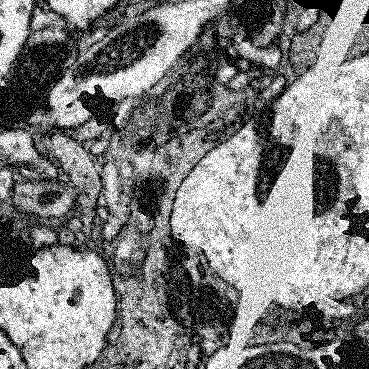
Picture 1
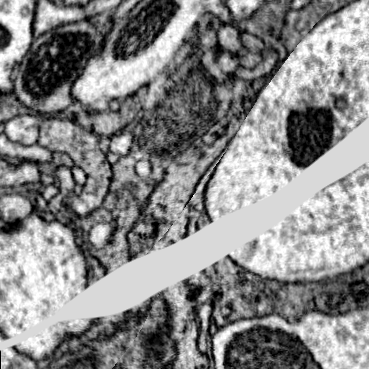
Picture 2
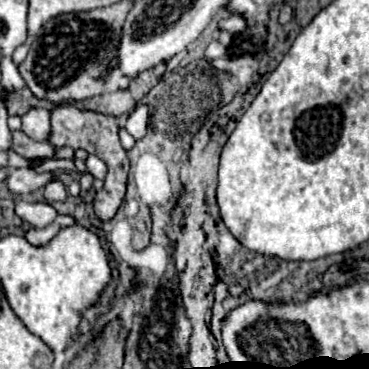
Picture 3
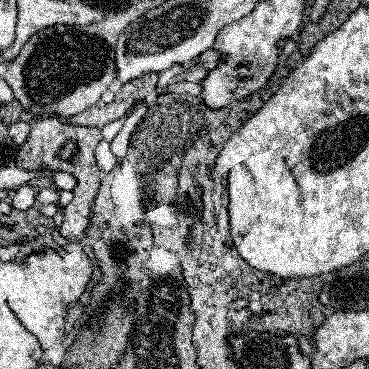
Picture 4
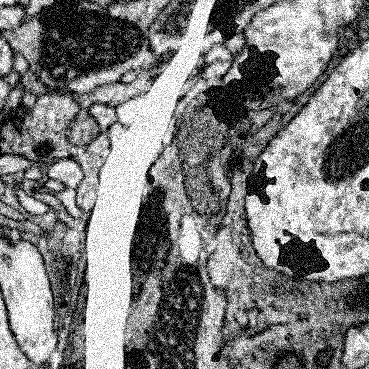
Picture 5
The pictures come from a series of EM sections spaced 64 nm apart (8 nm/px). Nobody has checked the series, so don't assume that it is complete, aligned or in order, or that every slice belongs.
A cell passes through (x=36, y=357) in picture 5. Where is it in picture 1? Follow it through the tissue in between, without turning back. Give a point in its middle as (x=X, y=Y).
(x=59, y=309)

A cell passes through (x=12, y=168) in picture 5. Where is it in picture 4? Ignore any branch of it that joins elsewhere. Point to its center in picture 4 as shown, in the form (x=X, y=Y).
(x=12, y=176)

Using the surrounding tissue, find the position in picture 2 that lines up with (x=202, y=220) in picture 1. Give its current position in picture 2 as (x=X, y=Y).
(x=239, y=183)

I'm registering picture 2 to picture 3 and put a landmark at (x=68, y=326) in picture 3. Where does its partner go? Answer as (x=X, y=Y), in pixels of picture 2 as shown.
(x=45, y=337)

